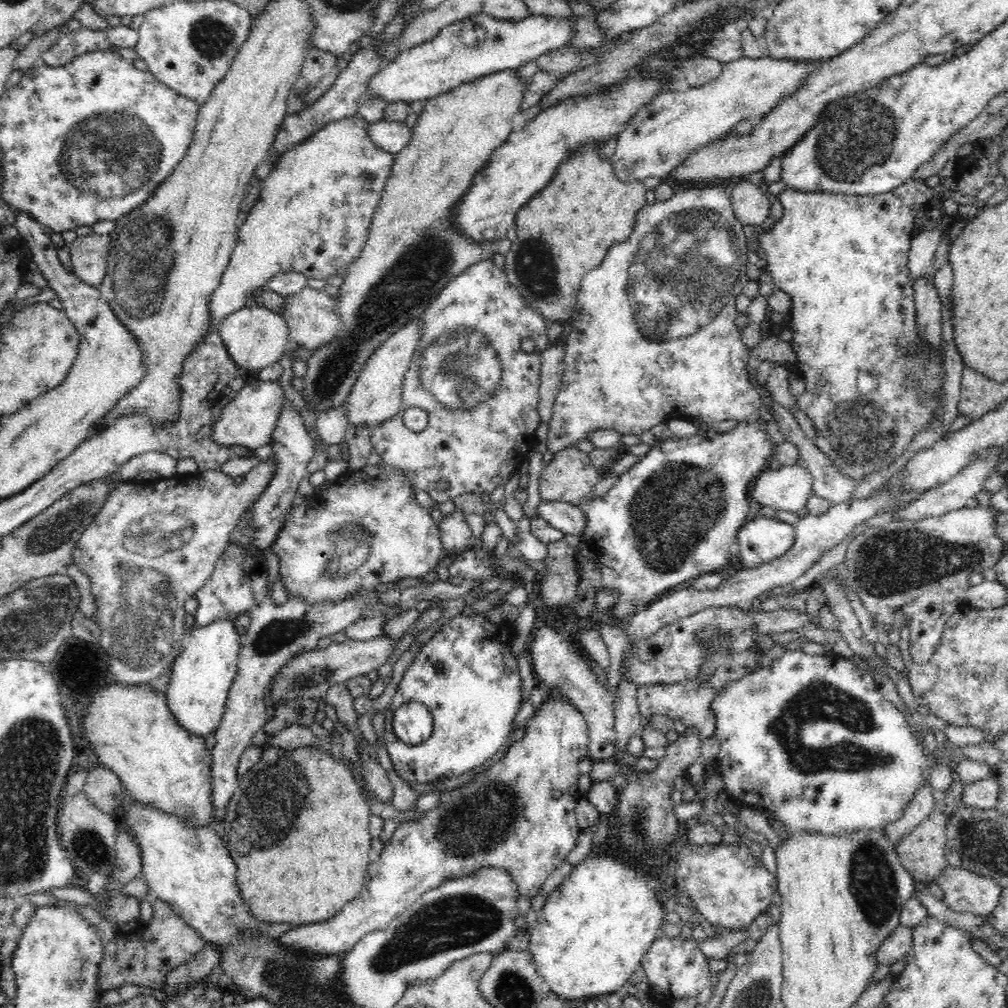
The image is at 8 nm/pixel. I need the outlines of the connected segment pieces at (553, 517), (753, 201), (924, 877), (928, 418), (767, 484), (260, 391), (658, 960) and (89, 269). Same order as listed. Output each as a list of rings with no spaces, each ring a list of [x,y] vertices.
[[[541,502],[538,516],[548,521],[552,528],[557,528],[565,534],[572,534],[572,536],[580,536],[588,526],[588,519],[581,507],[569,503]]]
[[[736,178],[730,184],[729,197],[742,226],[762,225],[770,216],[770,198],[747,178]]]
[[[935,807],[926,820],[900,838],[896,849],[904,868],[923,885],[934,881],[948,866],[946,843],[947,816]]]
[[[913,178],[898,188],[884,194],[858,196],[857,194],[826,194],[825,192],[802,192],[787,188],[779,194],[783,206],[783,216],[776,221],[775,226],[768,232],[758,235],[759,246],[767,256],[767,272],[773,278],[773,286],[783,290],[791,298],[791,310],[786,316],[793,330],[792,346],[797,356],[797,369],[805,382],[805,391],[797,397],[797,408],[811,418],[817,436],[814,440],[816,447],[825,453],[834,465],[840,467],[842,475],[854,480],[868,477],[887,469],[898,460],[910,446],[914,436],[932,424],[934,412],[938,408],[938,390],[944,386],[944,362],[940,350],[936,352],[922,349],[922,339],[916,327],[915,290],[910,281],[908,271],[908,254],[915,233],[916,214],[926,212],[934,199],[934,188],[926,185],[924,178]]]
[[[802,462],[765,470],[753,482],[750,492],[754,508],[768,506],[775,511],[796,513],[814,495],[812,474]]]
[[[252,379],[232,395],[230,402],[222,409],[219,420],[214,422],[212,441],[224,449],[240,445],[252,451],[271,443],[285,400],[278,381]]]
[[[664,936],[658,937],[652,947],[646,952],[642,960],[641,967],[646,973],[648,982],[650,983],[655,994],[659,997],[669,997],[673,999],[680,998],[682,1001],[688,999],[693,1001],[693,999],[698,995],[702,990],[707,987],[709,981],[709,964],[704,954],[698,948],[698,944],[692,938],[686,941],[683,941],[681,936],[676,938],[666,938]]]
[[[108,234],[77,236],[69,246],[72,272],[86,284],[99,288],[106,276],[110,248]]]

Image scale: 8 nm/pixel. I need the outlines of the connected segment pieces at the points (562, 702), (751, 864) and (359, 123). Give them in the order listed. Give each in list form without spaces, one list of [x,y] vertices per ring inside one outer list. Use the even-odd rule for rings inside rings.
[[[552,688],[541,708],[528,720],[522,740],[512,741],[502,758],[490,764],[489,768],[478,767],[481,772],[475,775],[478,776],[476,780],[472,777],[471,782],[441,795],[439,805],[424,812],[420,820],[410,824],[403,821],[394,827],[390,842],[384,845],[379,860],[369,863],[364,886],[356,898],[333,918],[293,927],[279,937],[280,945],[306,955],[343,957],[366,934],[386,929],[394,918],[413,906],[426,891],[484,868],[506,869],[518,883],[520,895],[530,898],[536,896],[546,878],[576,846],[581,832],[575,815],[581,788],[578,762],[588,757],[588,754],[586,719],[570,705],[565,696]],[[555,789],[562,793],[559,798],[552,797]]]
[[[688,843],[673,858],[677,864],[676,888],[693,902],[698,915],[711,925],[746,931],[754,920],[767,912],[777,891],[774,877],[763,859],[754,857],[746,845]]]
[[[356,113],[346,118],[340,118],[336,122],[330,122],[326,126],[322,126],[320,130],[316,130],[314,134],[310,134],[310,138],[306,138],[304,142],[298,142],[294,148],[286,150],[284,154],[274,163],[274,168],[270,171],[268,176],[263,180],[263,187],[260,191],[260,198],[258,202],[254,204],[252,210],[249,210],[244,224],[240,226],[238,230],[238,238],[236,240],[236,246],[234,246],[234,252],[230,254],[230,262],[222,274],[222,280],[220,280],[220,286],[214,290],[212,298],[210,298],[210,332],[217,330],[220,321],[229,314],[236,312],[244,306],[248,306],[254,295],[260,290],[266,288],[267,282],[275,274],[298,272],[306,276],[306,278],[327,279],[329,276],[336,276],[336,272],[340,268],[348,269],[354,262],[354,259],[360,254],[364,243],[366,242],[368,234],[370,234],[370,224],[372,224],[372,217],[378,208],[384,187],[388,182],[392,165],[394,164],[395,154],[390,154],[385,150],[382,150],[379,146],[376,146],[368,134],[369,123],[360,114]]]

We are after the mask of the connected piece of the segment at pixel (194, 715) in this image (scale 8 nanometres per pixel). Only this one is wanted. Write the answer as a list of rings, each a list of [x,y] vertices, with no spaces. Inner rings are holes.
[[[218,618],[208,626],[192,631],[172,664],[165,692],[168,709],[178,724],[190,734],[202,737],[215,734],[224,717],[228,690],[236,678],[241,652],[242,636],[234,623],[229,618]]]

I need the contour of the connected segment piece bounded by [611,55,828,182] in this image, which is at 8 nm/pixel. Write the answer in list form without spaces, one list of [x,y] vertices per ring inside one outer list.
[[[771,56],[752,59],[742,57],[723,64],[723,70],[713,82],[683,90],[665,90],[652,102],[644,104],[632,118],[626,122],[624,130],[618,134],[617,147],[611,158],[612,168],[618,180],[634,182],[646,178],[661,178],[665,180],[671,170],[677,169],[691,154],[699,148],[705,147],[710,141],[726,135],[740,120],[762,120],[777,104],[786,97],[792,96],[824,61],[794,62],[793,60],[778,60]]]

